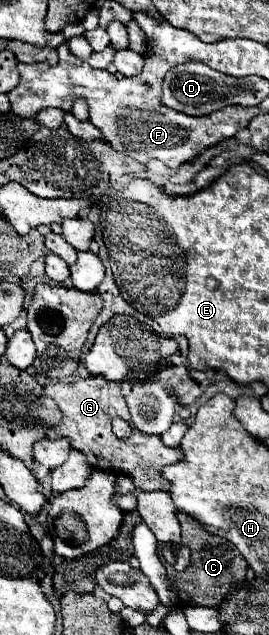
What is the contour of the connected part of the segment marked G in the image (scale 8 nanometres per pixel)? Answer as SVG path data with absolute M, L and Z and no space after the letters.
M89 376L85 380L77 380L71 384L49 384L45 386L45 394L53 398L59 408L65 412L65 420L57 426L53 426L47 436L67 436L71 440L71 446L87 456L87 462L105 472L115 472L115 474L127 474L135 488L141 492L155 492L155 490L169 490L171 482L163 478L161 468L169 464L177 464L183 460L183 450L169 448L161 442L159 436L145 436L139 434L137 430L131 432L129 438L121 440L113 434L111 420L113 418L129 418L129 408L125 402L125 396L119 388L119 382L109 382L103 376Z

